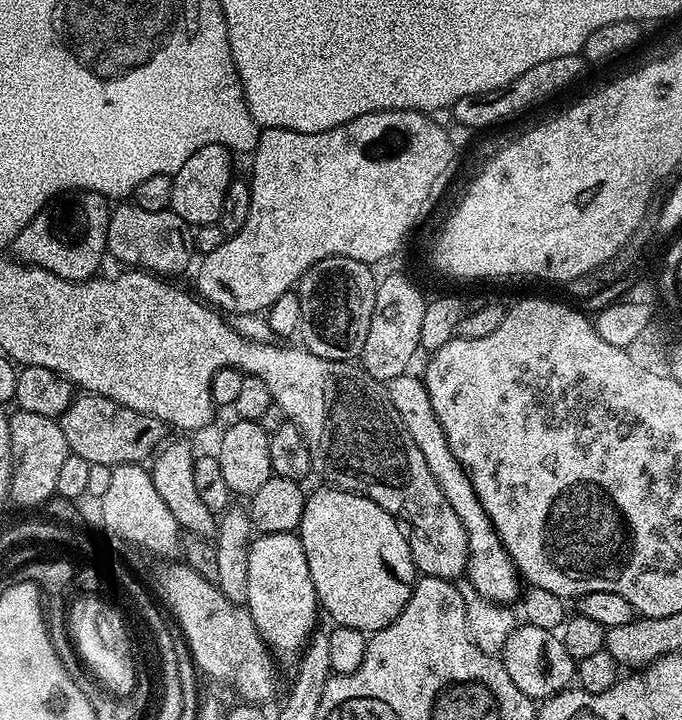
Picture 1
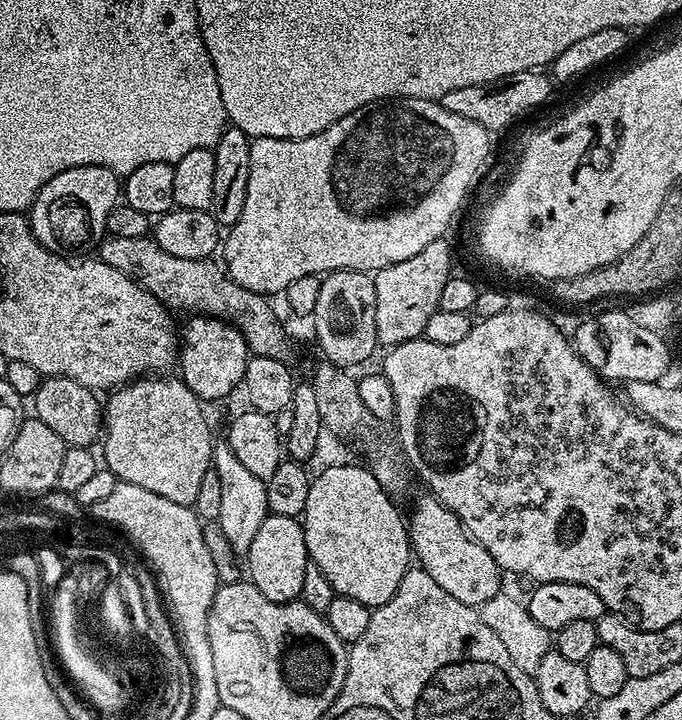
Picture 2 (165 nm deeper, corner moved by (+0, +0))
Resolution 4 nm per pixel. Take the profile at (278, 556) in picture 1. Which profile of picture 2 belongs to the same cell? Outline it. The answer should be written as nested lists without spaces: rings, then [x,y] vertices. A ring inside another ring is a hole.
[[[269,514],[262,522],[262,526],[258,526],[258,534],[254,534],[254,542],[250,542],[246,559],[247,579],[265,598],[279,604],[297,599],[310,563],[304,541],[303,523],[295,516]]]

